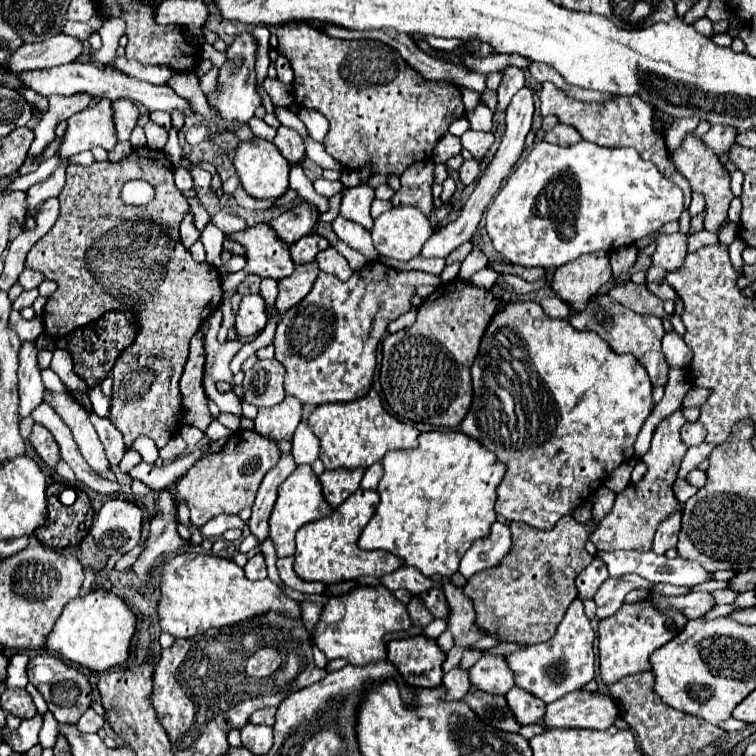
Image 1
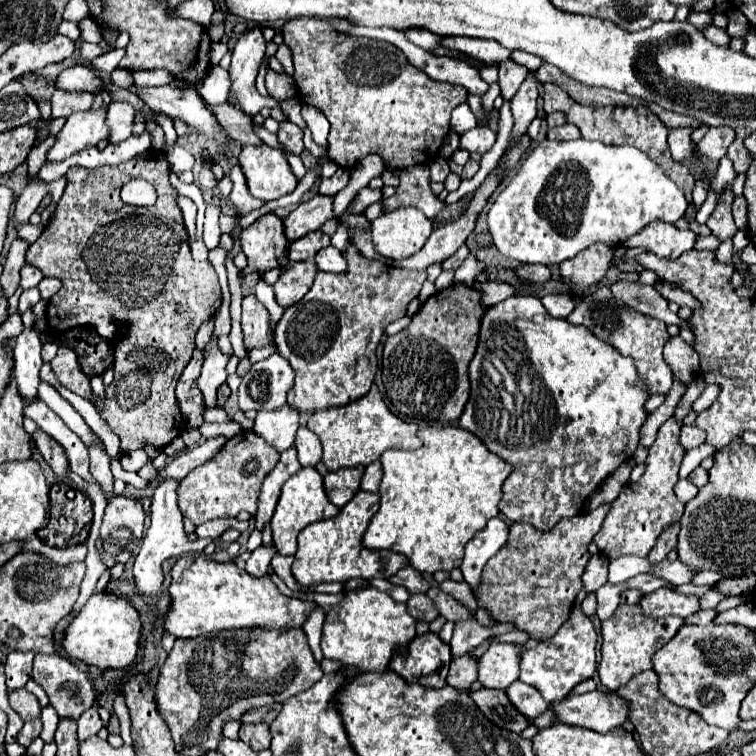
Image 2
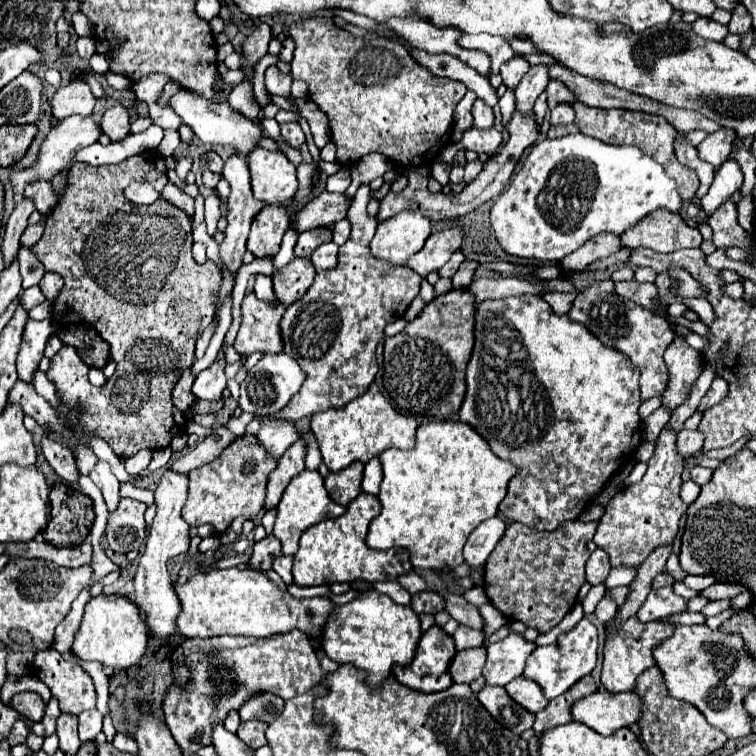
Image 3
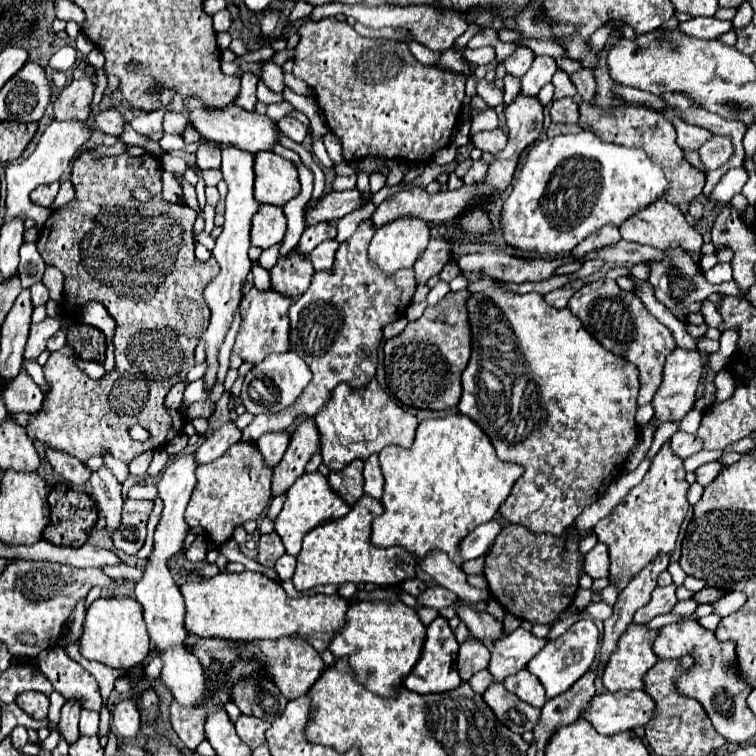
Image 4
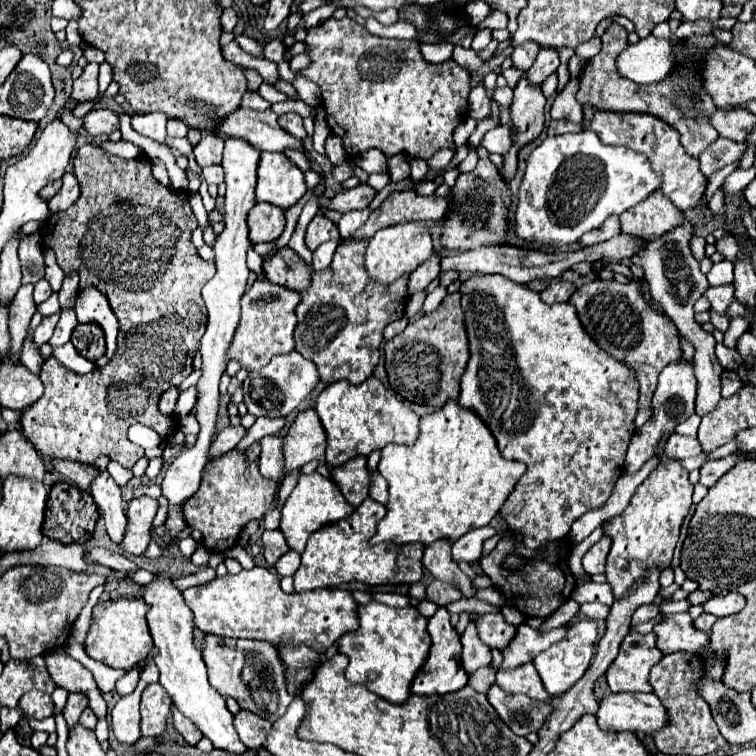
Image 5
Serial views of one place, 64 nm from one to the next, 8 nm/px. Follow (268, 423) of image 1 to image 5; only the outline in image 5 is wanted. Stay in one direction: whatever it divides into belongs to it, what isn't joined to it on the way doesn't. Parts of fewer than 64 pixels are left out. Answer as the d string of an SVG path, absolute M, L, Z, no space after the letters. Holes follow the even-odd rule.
M264 436L260 440L262 454L260 454L260 472L266 480L272 480L280 486L284 478L284 458L282 458L282 438Z

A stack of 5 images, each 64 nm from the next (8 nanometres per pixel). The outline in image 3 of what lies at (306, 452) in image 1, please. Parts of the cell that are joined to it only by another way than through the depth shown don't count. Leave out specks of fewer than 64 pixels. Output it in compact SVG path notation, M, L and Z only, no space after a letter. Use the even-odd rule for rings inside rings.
M310 438L308 442L310 442L310 444L308 444L306 468L308 468L308 470L318 470L318 466L322 464L322 454L320 454L320 450L318 450L318 442L316 442L316 438Z

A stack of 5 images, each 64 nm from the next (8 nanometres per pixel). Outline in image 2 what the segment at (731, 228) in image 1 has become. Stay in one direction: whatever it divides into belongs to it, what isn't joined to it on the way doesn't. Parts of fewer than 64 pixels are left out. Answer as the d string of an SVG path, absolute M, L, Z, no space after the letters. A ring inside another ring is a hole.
M726 240L720 244L720 248L716 250L716 260L720 264L728 264L728 266L734 266L732 262L732 240Z

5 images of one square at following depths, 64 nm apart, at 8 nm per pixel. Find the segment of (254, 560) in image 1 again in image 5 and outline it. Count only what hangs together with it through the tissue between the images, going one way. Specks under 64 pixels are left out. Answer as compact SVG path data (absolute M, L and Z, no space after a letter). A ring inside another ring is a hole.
M264 530L262 542L264 542L262 548L264 548L264 558L266 558L268 566L274 566L276 560L290 550L284 534L280 530Z

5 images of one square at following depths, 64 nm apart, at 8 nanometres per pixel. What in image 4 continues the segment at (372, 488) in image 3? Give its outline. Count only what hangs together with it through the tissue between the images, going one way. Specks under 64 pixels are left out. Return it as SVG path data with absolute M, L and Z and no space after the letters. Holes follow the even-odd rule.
M372 454L366 460L364 478L366 478L366 484L364 484L366 494L372 496L372 498L376 498L376 500L382 500L382 494L384 494L384 478L382 478L382 472L380 472L380 466L378 466L378 454Z

